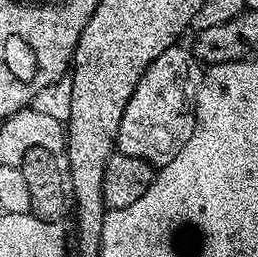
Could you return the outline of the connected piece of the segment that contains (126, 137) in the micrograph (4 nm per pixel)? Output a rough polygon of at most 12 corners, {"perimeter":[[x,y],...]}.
{"perimeter":[[175,45],[143,73],[116,150],[160,169],[187,145],[202,64]]}

